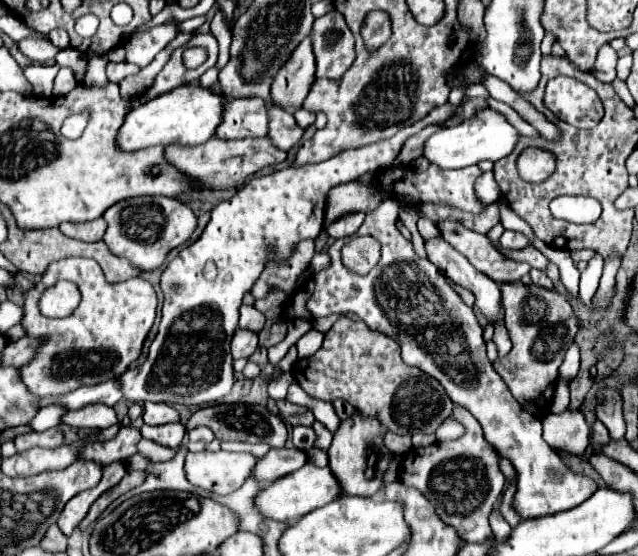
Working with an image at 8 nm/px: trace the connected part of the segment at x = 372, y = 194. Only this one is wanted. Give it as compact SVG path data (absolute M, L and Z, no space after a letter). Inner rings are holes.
M357 181L351 183L343 183L337 185L329 191L327 195L327 205L325 205L325 227L331 221L337 221L339 217L347 215L347 213L355 213L355 211L363 211L369 213L375 209L377 201L381 201L383 197L379 195L377 189L373 187L365 187Z

